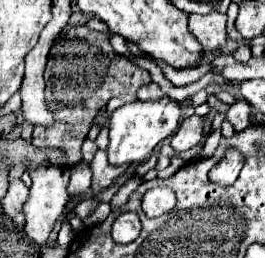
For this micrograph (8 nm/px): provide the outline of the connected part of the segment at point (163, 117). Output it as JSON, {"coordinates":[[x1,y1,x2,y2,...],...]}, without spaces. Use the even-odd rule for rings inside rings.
{"coordinates":[[161,97,159,101,133,101,119,107,111,115,111,129,109,129,109,163,125,165,125,163,141,163,151,155,159,141,169,137,181,123,181,109,179,103]]}

